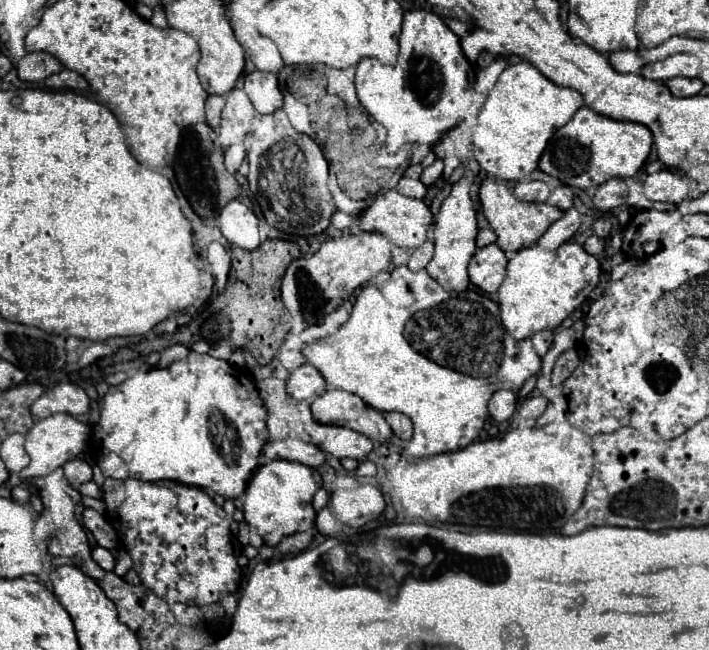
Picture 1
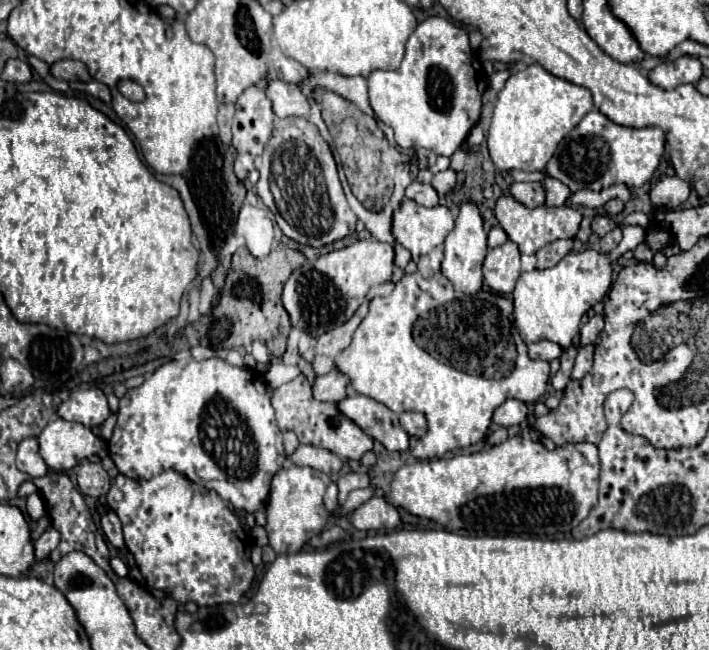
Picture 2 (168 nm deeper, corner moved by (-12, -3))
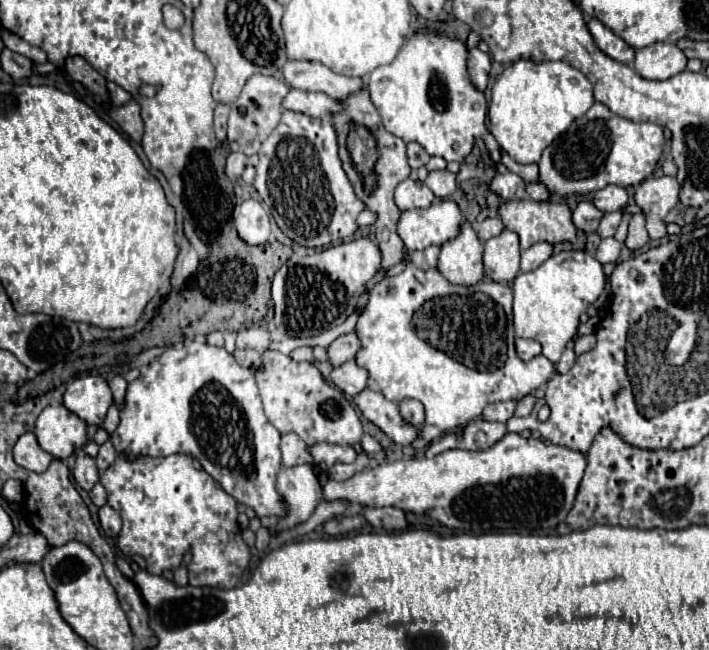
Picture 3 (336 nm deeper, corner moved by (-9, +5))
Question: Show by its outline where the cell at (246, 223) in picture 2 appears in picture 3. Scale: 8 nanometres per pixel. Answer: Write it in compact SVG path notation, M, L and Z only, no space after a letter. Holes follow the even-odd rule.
M249 198L235 212L235 228L247 244L265 244L269 238L269 216L257 200Z

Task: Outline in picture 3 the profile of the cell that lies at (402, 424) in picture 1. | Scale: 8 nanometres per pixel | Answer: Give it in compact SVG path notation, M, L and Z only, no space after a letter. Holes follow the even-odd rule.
M403 400L399 404L401 408L401 416L413 424L415 428L421 428L423 426L423 420L425 420L425 414L423 414L423 404L419 400Z

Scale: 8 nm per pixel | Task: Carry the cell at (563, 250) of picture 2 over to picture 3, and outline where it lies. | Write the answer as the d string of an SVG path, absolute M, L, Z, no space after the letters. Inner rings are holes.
M539 242L539 244L533 244L531 248L527 248L521 254L521 272L529 272L529 270L535 270L537 266L541 266L551 256L551 250L553 250L553 246L547 242Z

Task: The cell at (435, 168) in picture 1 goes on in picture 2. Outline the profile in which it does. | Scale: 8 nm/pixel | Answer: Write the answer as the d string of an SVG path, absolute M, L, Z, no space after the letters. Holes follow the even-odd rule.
M448 168L448 170L444 170L444 172L438 172L438 174L434 176L434 180L432 180L432 186L436 188L436 192L438 192L440 196L448 194L448 192L454 188L454 184L456 184L456 172L454 172L452 168Z

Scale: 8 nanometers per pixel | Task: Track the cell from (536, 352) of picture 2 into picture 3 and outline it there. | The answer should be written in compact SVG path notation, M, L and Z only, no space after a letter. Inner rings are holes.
M517 338L515 340L515 350L517 350L517 356L521 360L531 360L535 356L541 354L541 344L535 342L535 340L525 340L525 338Z

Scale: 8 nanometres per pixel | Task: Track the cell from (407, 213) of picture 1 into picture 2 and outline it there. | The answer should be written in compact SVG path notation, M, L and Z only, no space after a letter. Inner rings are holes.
M404 198L400 202L400 206L396 208L396 214L392 218L392 236L396 238L398 244L402 244L406 250L410 250L412 256L424 256L432 248L440 246L452 228L454 228L454 218L446 206L426 208L408 198Z

